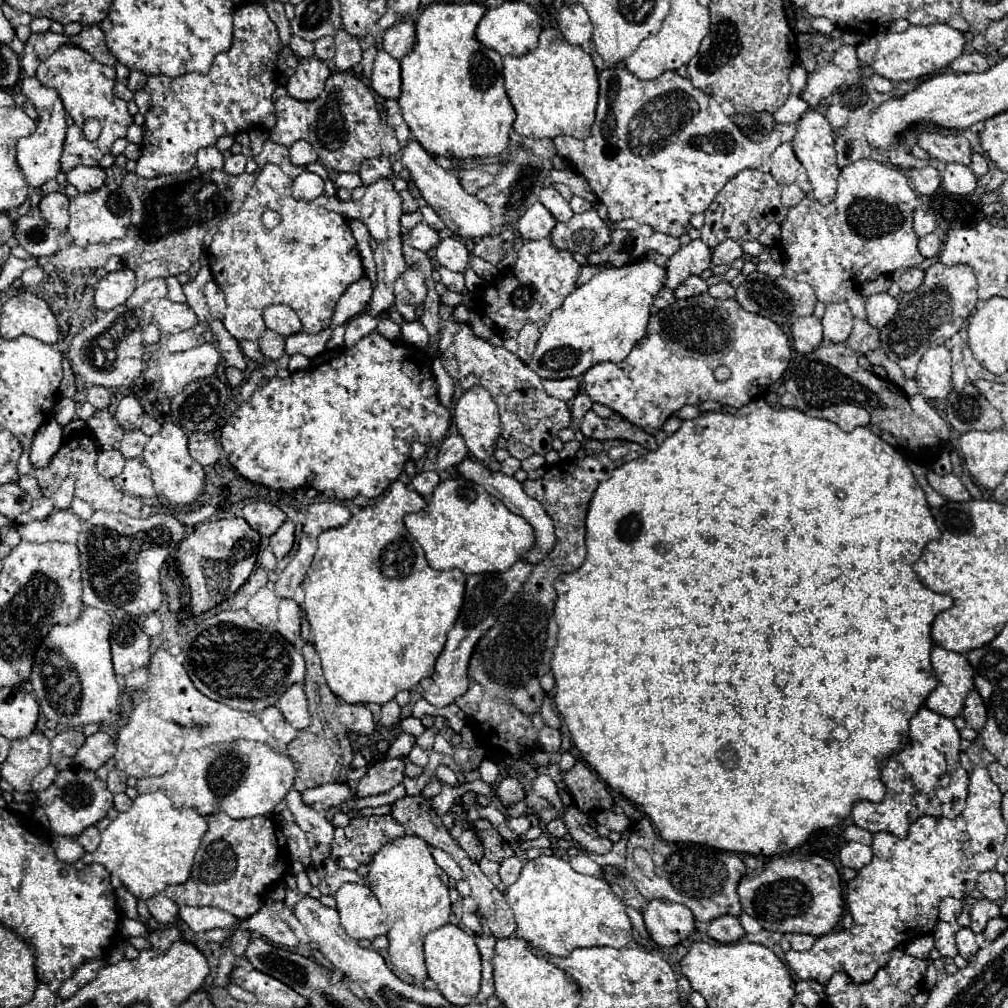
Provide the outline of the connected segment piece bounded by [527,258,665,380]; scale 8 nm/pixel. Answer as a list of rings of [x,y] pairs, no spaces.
[[[645,258],[643,262],[637,262],[627,268],[603,268],[599,270],[587,284],[575,288],[563,304],[551,312],[549,322],[545,324],[545,330],[541,332],[535,352],[527,366],[537,372],[543,380],[549,378],[581,378],[591,366],[611,360],[621,362],[633,346],[645,336],[647,320],[649,320],[649,308],[653,304],[655,294],[663,286],[665,272],[659,268],[651,258]]]

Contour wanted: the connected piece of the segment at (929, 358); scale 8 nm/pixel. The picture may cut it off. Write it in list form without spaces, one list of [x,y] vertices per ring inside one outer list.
[[[945,346],[927,350],[917,366],[915,380],[927,400],[945,398],[951,392],[951,352]]]

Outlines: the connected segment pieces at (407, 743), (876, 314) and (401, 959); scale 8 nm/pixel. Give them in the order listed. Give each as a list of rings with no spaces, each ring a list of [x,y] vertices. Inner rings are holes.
[[[401,733],[401,736],[399,736],[397,740],[393,740],[393,744],[391,744],[387,756],[397,756],[397,758],[399,758],[399,756],[407,756],[407,754],[411,752],[415,741],[416,738],[413,735]]]
[[[875,294],[867,302],[867,314],[869,314],[867,320],[875,328],[885,326],[895,312],[897,312],[897,302],[889,294]]]
[[[403,834],[389,840],[369,862],[367,886],[377,896],[385,912],[389,914],[389,958],[397,970],[409,972],[415,982],[423,982],[427,976],[423,958],[423,938],[443,926],[451,916],[449,886],[443,880],[439,866],[433,860],[433,848],[413,834]]]

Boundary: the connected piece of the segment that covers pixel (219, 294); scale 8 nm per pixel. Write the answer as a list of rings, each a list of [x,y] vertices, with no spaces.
[[[209,282],[203,288],[203,294],[207,298],[207,304],[213,312],[213,316],[217,320],[225,320],[225,310],[227,310],[227,300],[225,300],[225,292],[221,290],[221,286],[217,282]]]

